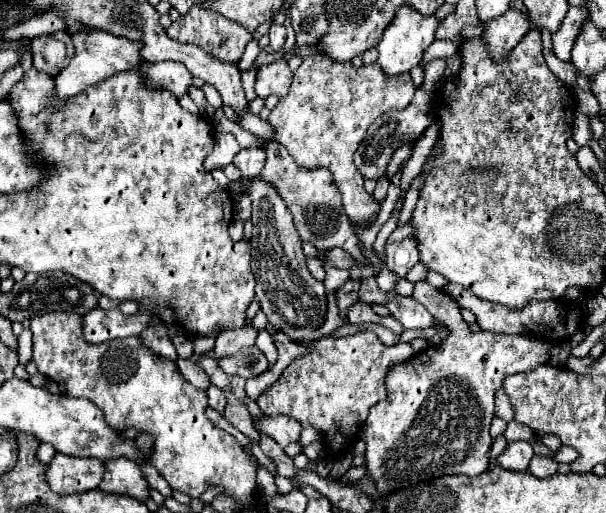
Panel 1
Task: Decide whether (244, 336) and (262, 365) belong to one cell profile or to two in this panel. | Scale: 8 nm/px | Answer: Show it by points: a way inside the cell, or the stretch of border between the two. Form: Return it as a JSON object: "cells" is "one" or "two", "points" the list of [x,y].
{"cells":"two","points":[[219,360],[227,358],[228,355],[236,354],[238,351],[244,350],[245,348],[254,346]]}

